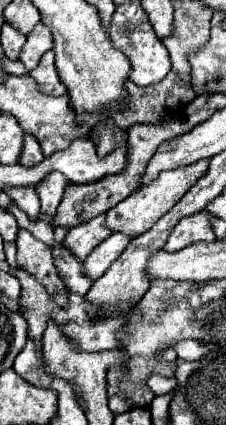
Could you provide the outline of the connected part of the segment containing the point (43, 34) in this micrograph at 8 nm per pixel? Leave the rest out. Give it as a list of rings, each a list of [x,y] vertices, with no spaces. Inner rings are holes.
[[[43,23],[35,25],[35,29],[27,35],[27,43],[21,49],[21,57],[19,61],[31,71],[39,65],[39,59],[43,57],[43,53],[53,49],[53,35],[49,29],[45,29]]]

